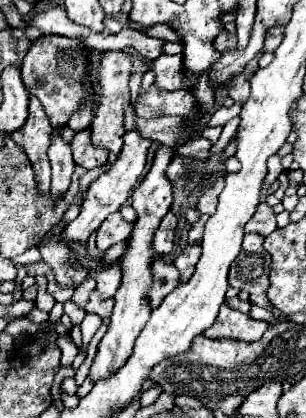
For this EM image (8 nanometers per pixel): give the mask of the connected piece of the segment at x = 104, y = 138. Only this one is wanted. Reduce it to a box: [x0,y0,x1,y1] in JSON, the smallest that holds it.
[92,52,132,158]

